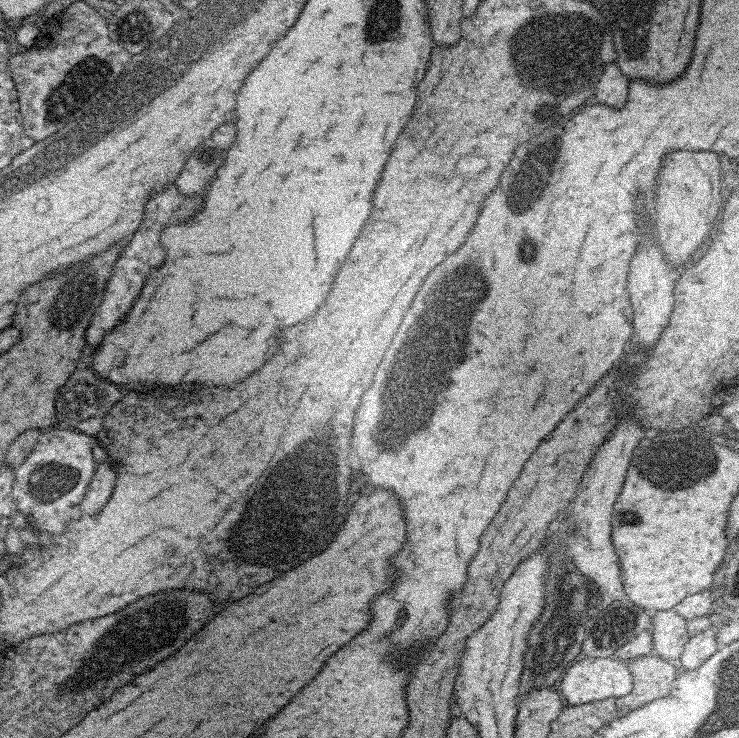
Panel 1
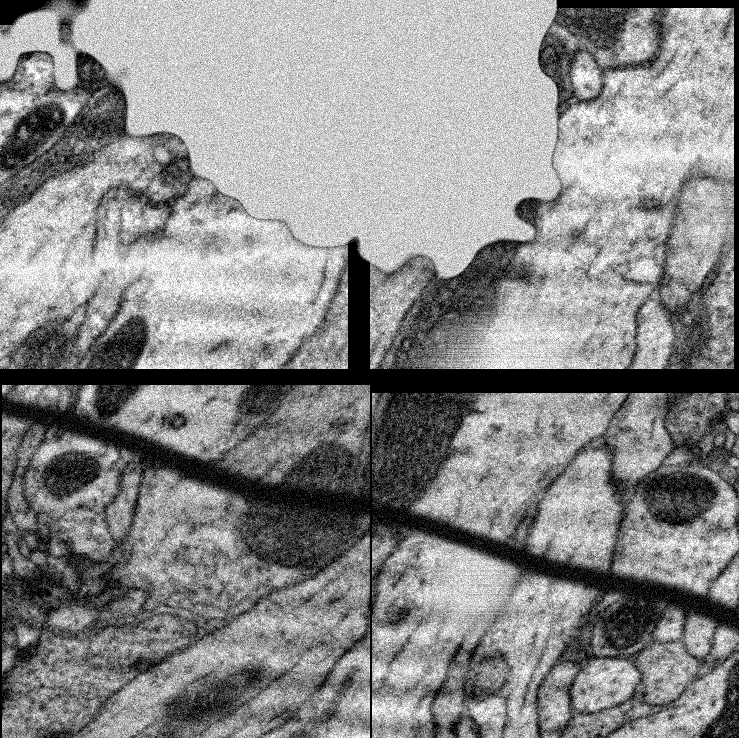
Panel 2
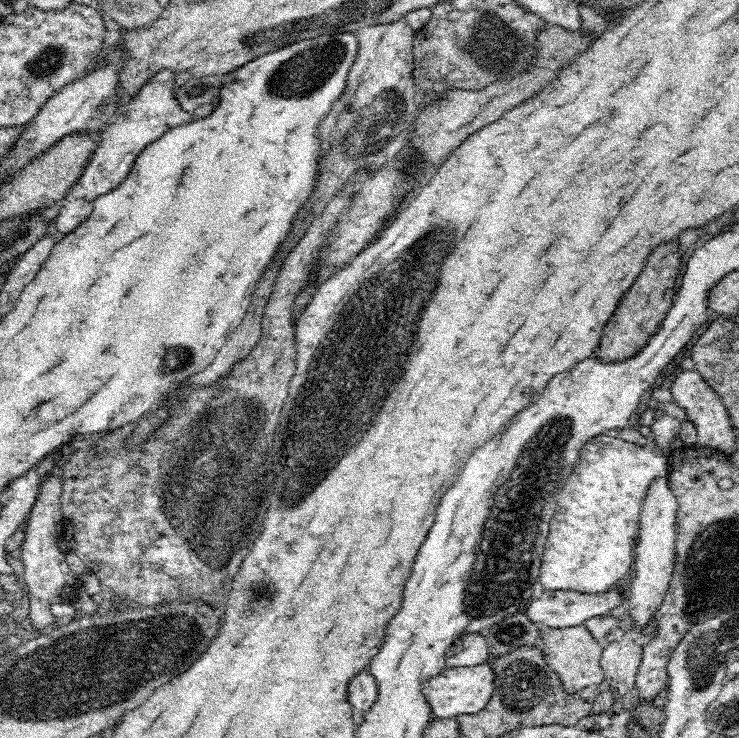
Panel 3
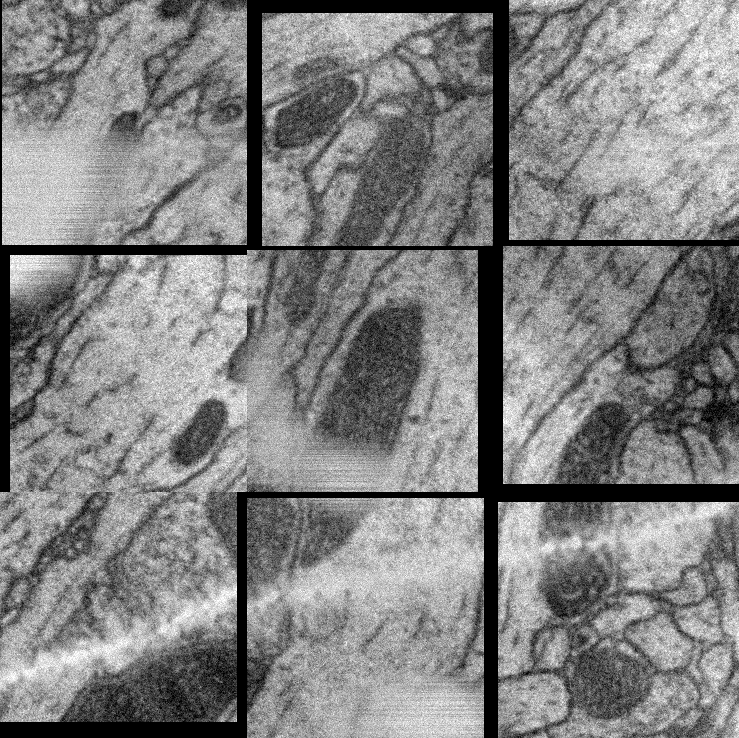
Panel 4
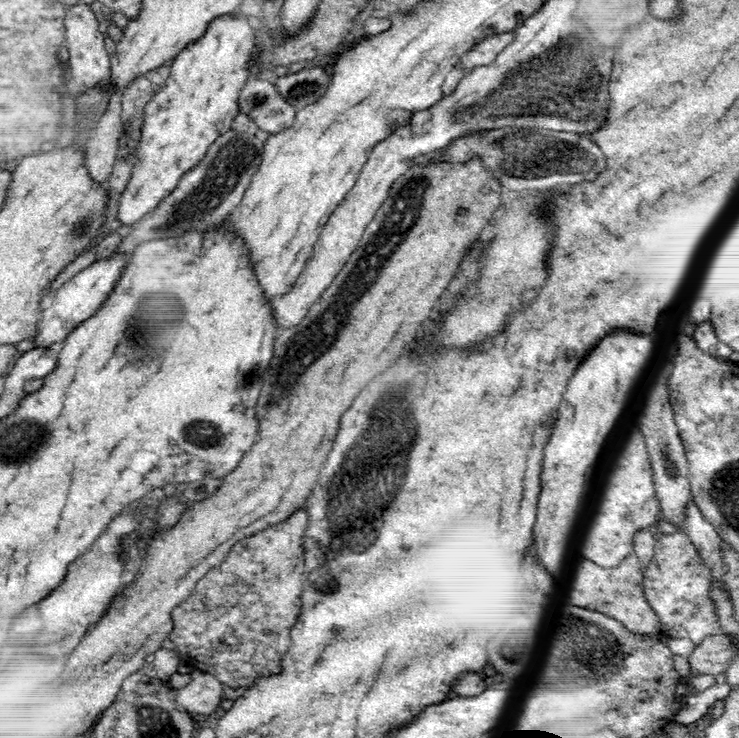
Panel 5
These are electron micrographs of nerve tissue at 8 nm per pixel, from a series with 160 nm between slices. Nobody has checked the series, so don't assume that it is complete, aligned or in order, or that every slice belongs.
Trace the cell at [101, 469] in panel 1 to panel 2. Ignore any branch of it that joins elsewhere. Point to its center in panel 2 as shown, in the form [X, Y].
[119, 515]

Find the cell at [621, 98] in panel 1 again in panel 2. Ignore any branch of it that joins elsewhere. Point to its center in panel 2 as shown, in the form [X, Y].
[586, 76]

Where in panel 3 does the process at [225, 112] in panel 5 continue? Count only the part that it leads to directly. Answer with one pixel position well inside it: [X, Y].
[155, 111]

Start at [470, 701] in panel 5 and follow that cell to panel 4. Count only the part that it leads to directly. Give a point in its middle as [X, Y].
[527, 703]

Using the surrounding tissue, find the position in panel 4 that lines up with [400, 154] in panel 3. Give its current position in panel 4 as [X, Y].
[429, 182]

